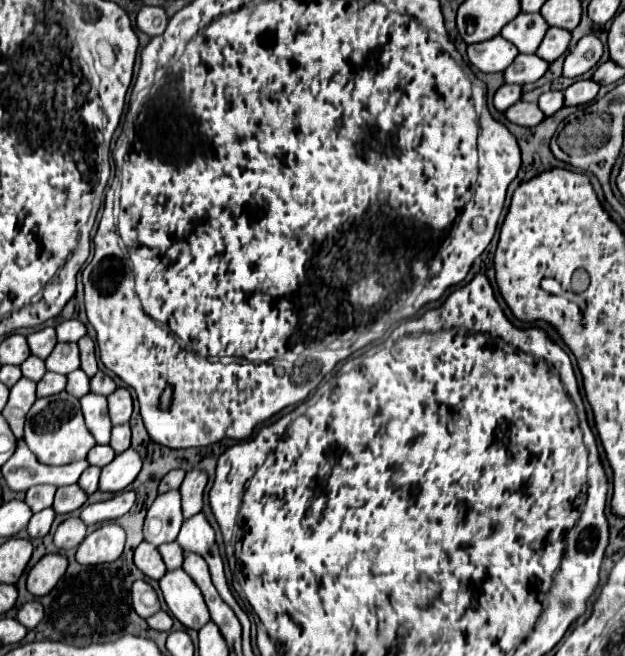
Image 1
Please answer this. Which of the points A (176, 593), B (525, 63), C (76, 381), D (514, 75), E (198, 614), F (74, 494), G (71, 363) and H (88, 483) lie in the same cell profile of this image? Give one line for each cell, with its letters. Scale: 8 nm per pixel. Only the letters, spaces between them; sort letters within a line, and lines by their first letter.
A E
B D
C
F
G
H

